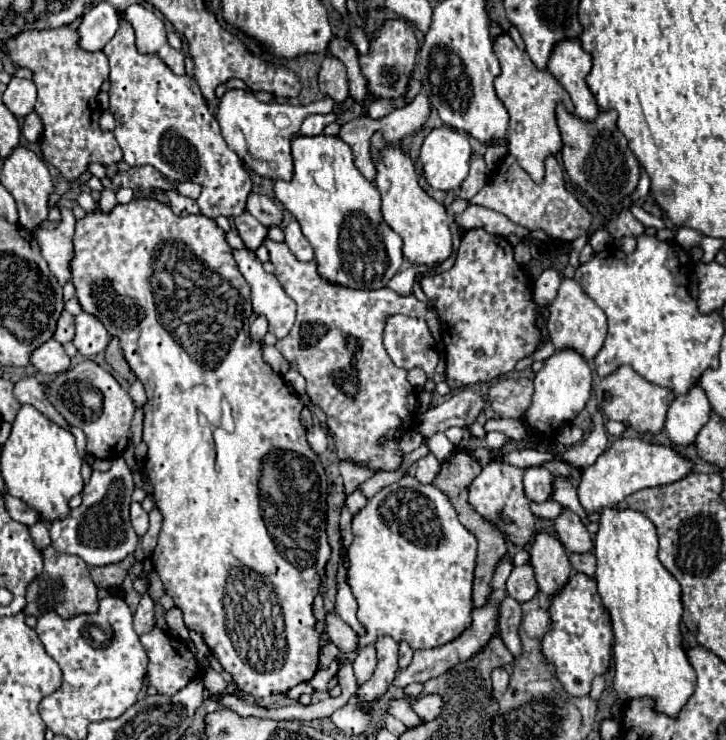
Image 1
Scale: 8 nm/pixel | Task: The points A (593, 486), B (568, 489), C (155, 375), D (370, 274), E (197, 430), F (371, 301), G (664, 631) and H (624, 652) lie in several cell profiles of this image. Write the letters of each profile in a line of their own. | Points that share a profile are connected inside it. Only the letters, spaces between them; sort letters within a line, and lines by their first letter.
A
B
C E
D
F
G H

